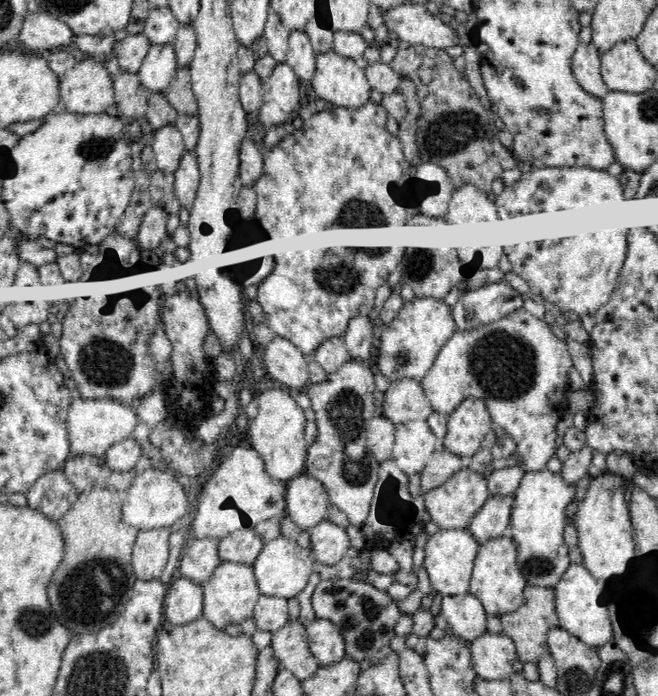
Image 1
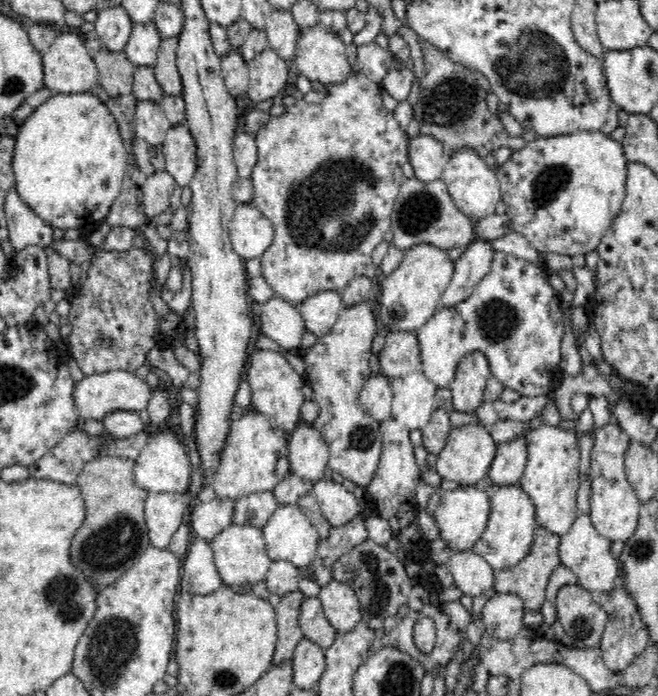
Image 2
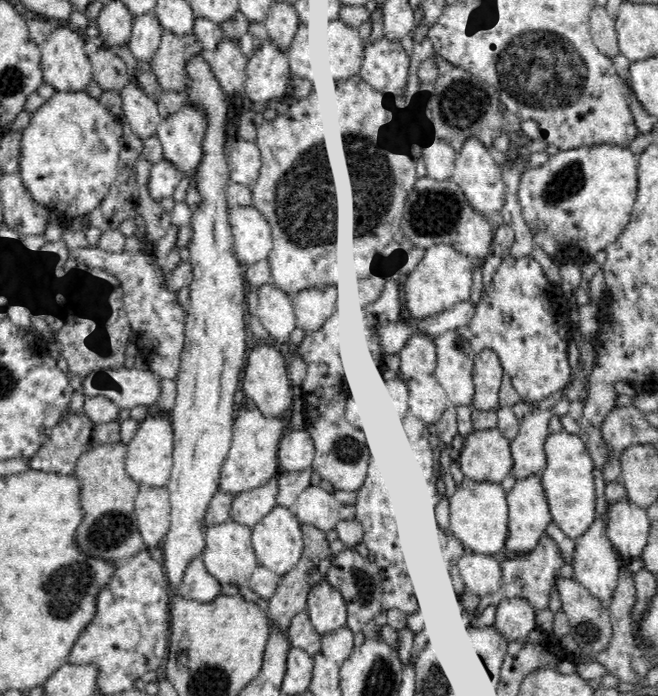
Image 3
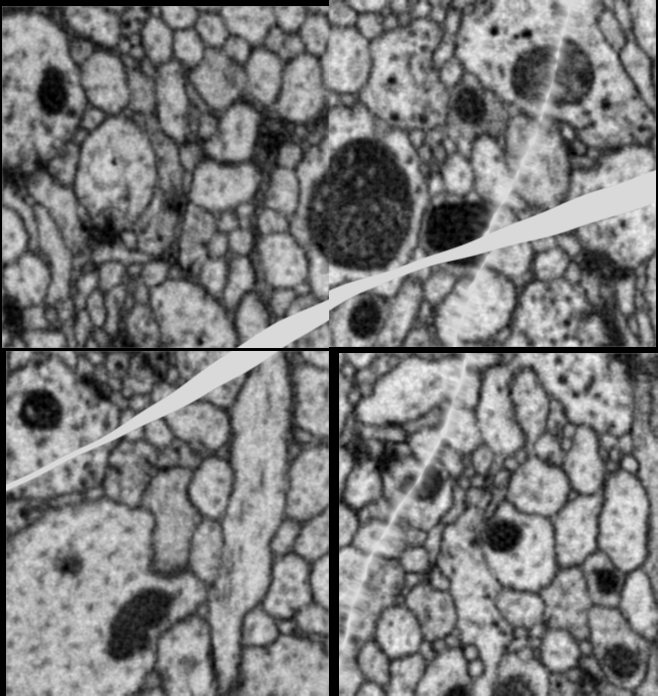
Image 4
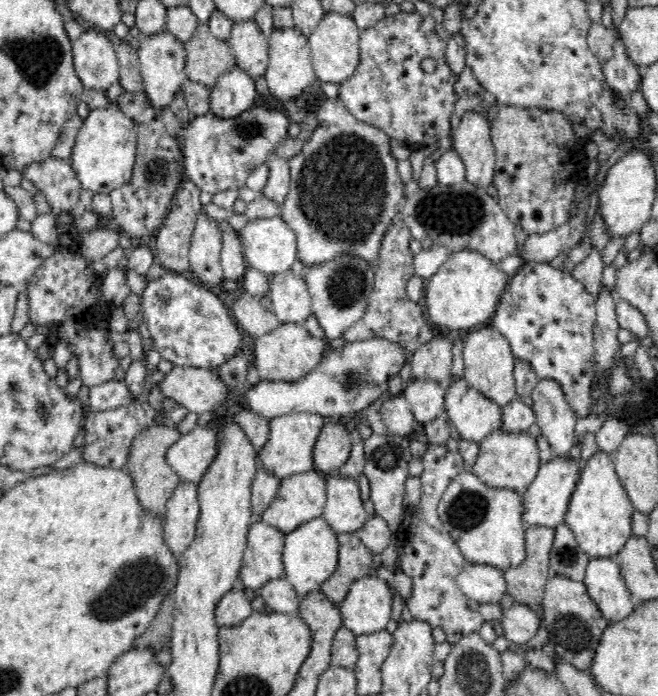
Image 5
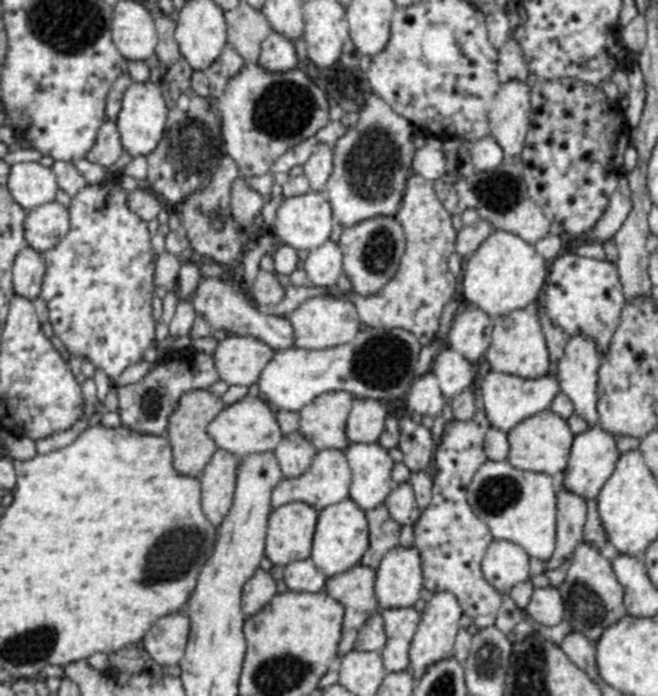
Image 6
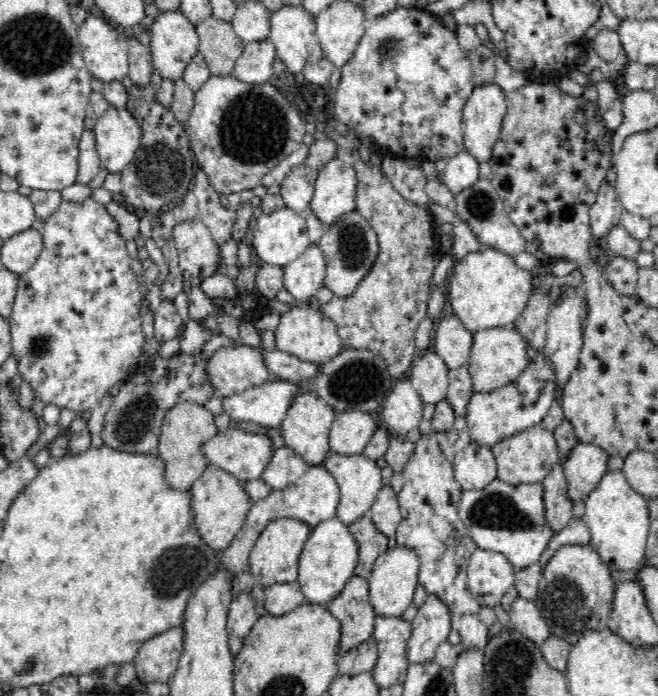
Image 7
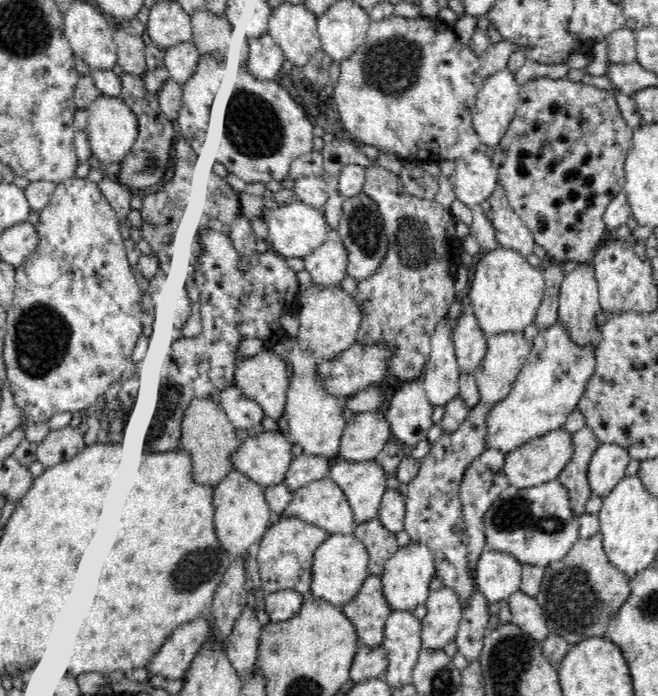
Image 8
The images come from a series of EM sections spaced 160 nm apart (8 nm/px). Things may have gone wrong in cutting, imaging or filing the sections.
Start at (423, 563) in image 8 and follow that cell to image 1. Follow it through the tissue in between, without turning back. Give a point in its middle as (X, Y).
(328, 644)

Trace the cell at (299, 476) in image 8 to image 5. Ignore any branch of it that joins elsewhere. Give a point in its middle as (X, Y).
(265, 488)

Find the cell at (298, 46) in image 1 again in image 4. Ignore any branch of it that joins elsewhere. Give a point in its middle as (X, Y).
(317, 32)

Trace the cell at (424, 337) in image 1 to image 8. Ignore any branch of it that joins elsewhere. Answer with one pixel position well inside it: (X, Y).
(505, 291)

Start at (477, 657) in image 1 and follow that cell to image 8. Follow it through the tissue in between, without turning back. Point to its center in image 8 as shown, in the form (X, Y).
(527, 614)

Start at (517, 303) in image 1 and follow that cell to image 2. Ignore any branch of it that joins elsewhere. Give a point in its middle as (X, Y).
(476, 263)

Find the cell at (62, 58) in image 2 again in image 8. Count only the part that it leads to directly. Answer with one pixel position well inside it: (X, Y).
(88, 34)

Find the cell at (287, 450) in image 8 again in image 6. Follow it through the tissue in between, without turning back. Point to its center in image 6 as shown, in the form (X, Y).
(248, 427)

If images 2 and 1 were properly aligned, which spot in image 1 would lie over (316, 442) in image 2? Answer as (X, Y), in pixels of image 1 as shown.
(321, 477)

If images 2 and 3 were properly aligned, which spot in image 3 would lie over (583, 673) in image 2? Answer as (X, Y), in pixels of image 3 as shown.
(587, 682)

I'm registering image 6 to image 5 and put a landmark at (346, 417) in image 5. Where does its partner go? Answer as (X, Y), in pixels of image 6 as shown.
(370, 398)

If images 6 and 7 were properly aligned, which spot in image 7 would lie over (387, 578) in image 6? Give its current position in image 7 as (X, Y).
(368, 597)

